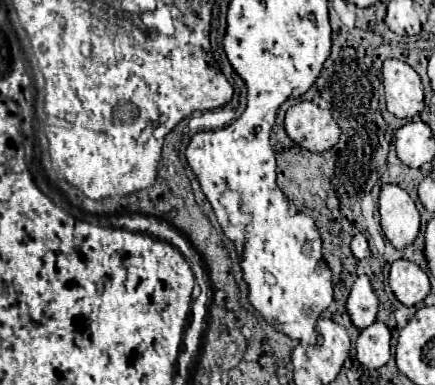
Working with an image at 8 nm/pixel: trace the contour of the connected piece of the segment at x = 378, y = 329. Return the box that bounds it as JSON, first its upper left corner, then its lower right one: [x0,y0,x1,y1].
[355,321,391,369]

